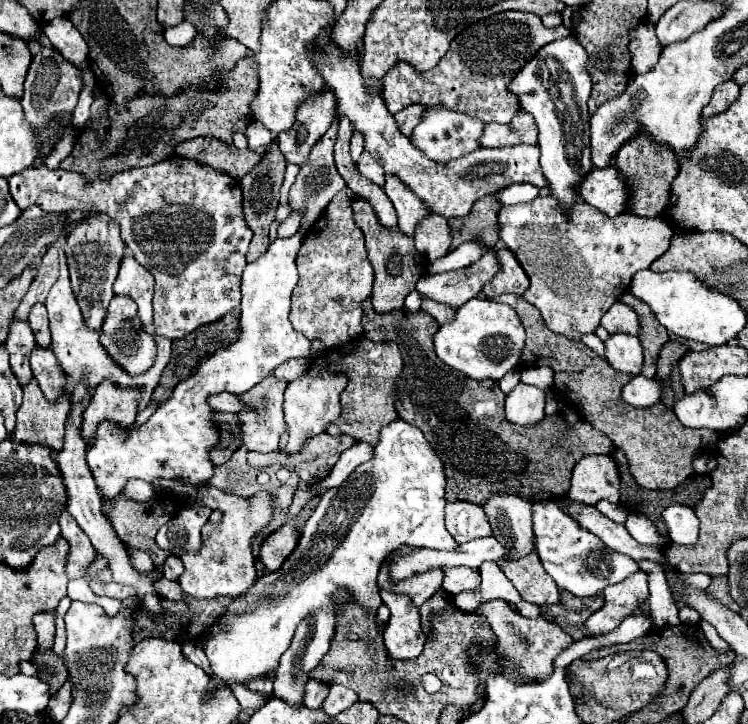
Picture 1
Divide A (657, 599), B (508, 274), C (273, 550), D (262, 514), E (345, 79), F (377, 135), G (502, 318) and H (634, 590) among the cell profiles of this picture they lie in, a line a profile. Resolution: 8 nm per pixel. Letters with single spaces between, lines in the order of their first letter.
A
B
C
D
E F
G
H

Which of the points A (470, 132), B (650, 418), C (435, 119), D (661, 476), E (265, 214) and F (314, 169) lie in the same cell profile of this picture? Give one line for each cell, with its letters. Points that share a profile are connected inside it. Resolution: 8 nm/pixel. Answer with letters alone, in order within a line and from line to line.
A C
B D
E
F

